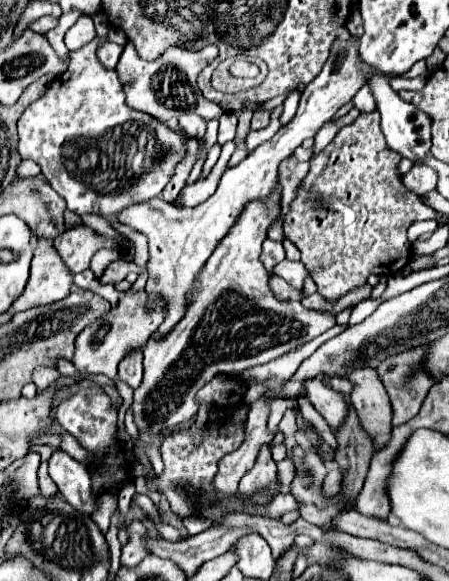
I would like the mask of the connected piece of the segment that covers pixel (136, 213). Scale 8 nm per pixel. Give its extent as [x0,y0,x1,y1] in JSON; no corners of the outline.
[119,39,375,337]

